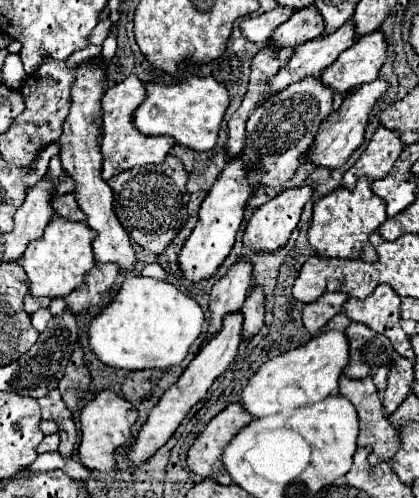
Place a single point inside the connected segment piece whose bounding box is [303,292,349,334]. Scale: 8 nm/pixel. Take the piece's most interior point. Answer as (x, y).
(316, 315)

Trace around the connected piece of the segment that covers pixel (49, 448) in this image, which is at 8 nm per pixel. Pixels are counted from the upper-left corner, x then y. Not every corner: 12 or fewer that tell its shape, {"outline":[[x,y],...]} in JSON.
{"outline":[[59,434],[45,436],[37,452],[55,452]]}

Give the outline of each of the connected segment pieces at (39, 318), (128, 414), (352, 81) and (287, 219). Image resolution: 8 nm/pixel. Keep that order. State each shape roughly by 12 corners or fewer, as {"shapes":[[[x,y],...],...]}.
{"shapes":[[[49,310],[35,312],[31,324],[37,332],[47,328],[51,312]],[[99,392],[81,410],[79,460],[113,476],[139,412]],[[381,30],[341,52],[321,80],[349,92],[379,76],[387,58]],[[313,188],[279,192],[247,224],[245,246],[279,250]]]}

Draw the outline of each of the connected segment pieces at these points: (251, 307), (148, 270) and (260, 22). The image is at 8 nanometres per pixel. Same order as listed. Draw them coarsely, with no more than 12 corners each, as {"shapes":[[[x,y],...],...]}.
{"shapes":[[[253,286],[241,308],[243,338],[253,338],[265,320],[265,292]],[[153,262],[141,270],[141,276],[167,280],[167,270]],[[287,6],[241,22],[243,36],[263,44],[295,10]]]}

